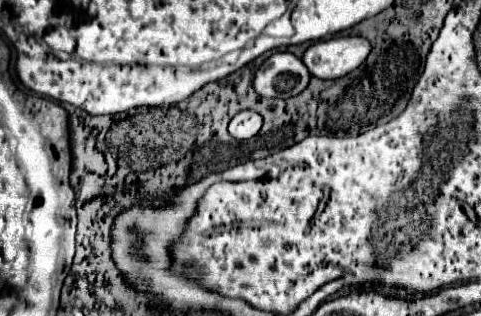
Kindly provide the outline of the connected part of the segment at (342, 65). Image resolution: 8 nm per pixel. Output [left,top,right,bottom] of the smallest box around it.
[303,36,371,80]

